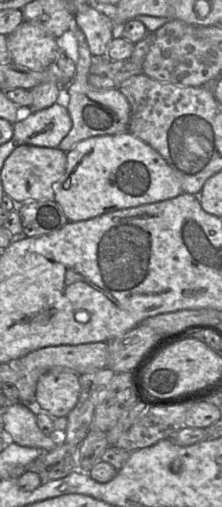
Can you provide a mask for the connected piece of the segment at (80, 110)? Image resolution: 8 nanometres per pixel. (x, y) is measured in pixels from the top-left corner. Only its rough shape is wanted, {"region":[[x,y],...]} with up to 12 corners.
{"region":[[75,24],[76,74],[67,86],[72,128],[64,152],[90,137],[128,131],[117,87],[88,83],[93,56]]}

